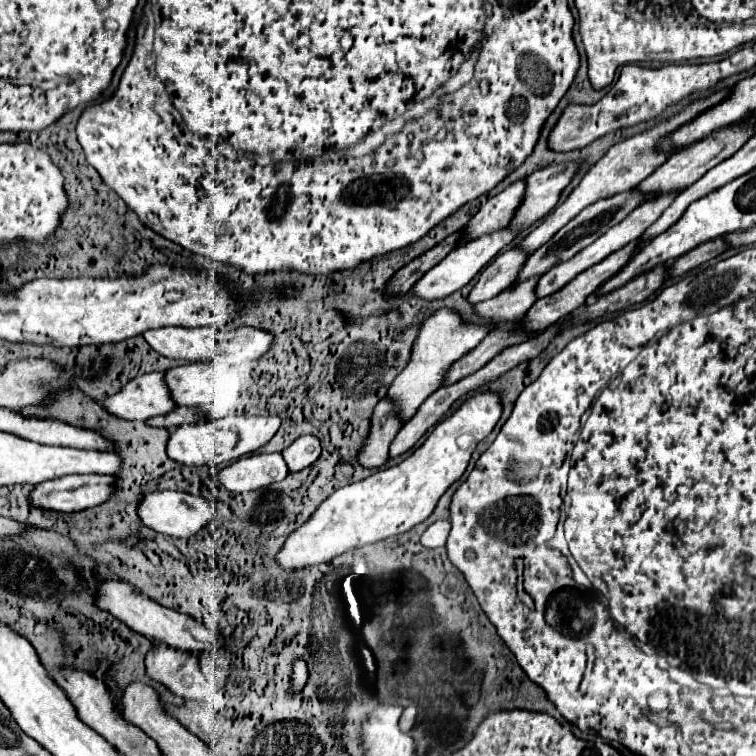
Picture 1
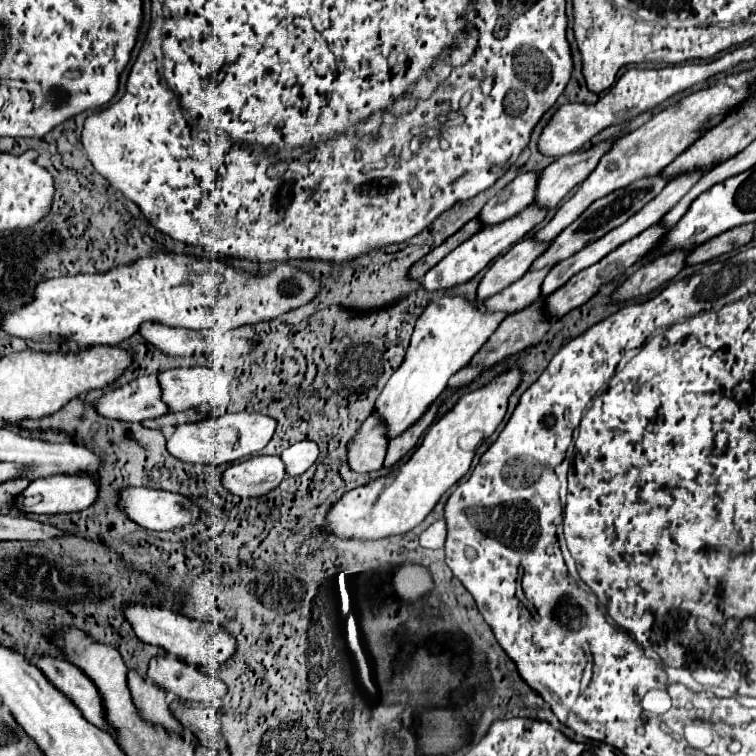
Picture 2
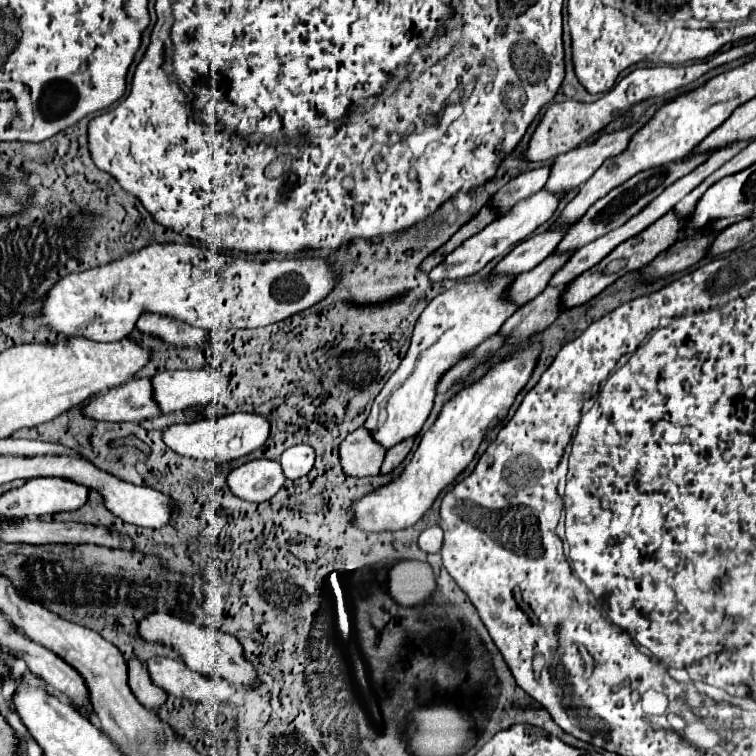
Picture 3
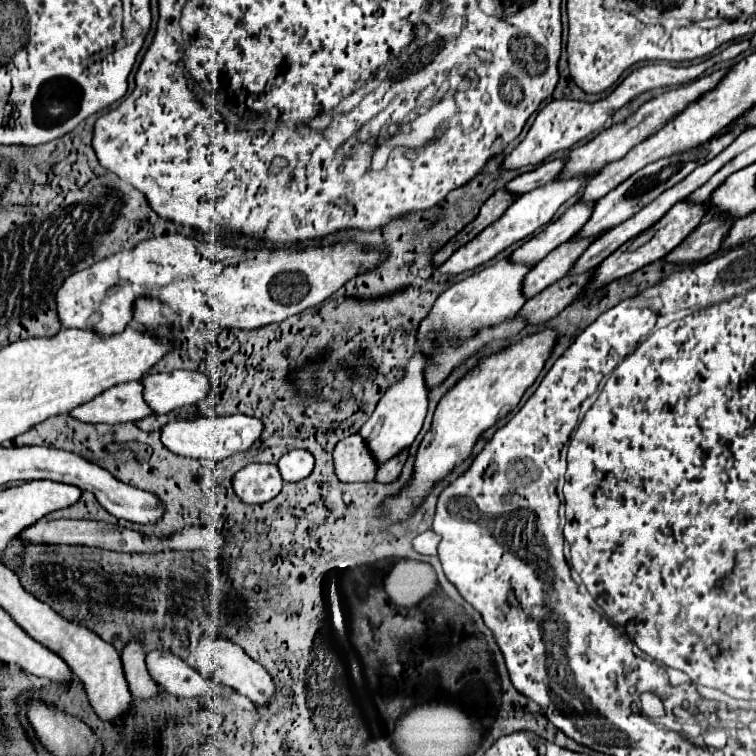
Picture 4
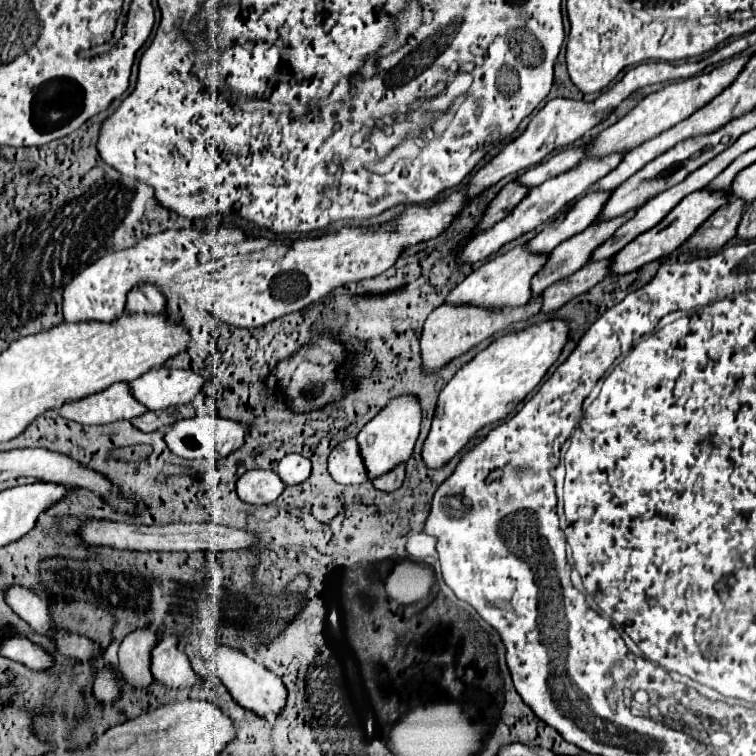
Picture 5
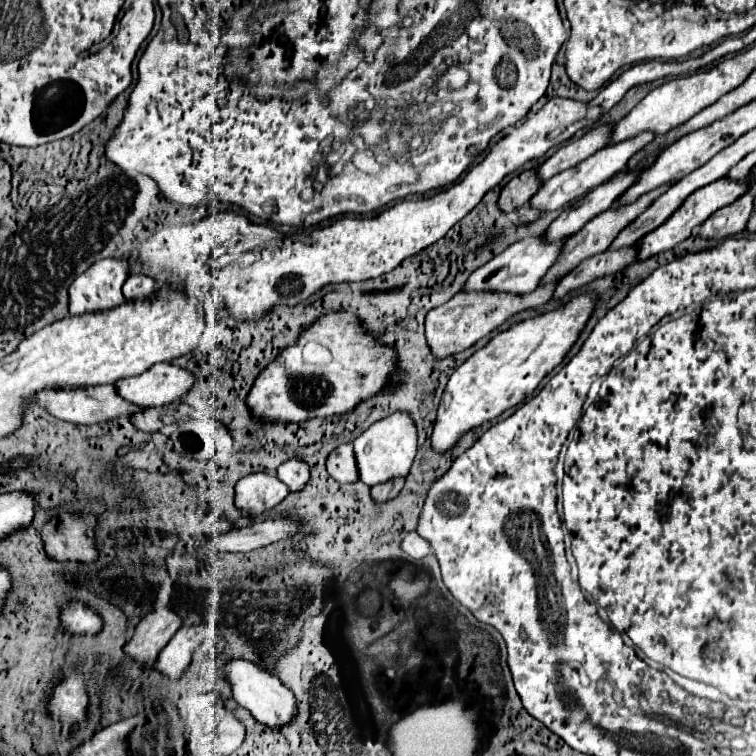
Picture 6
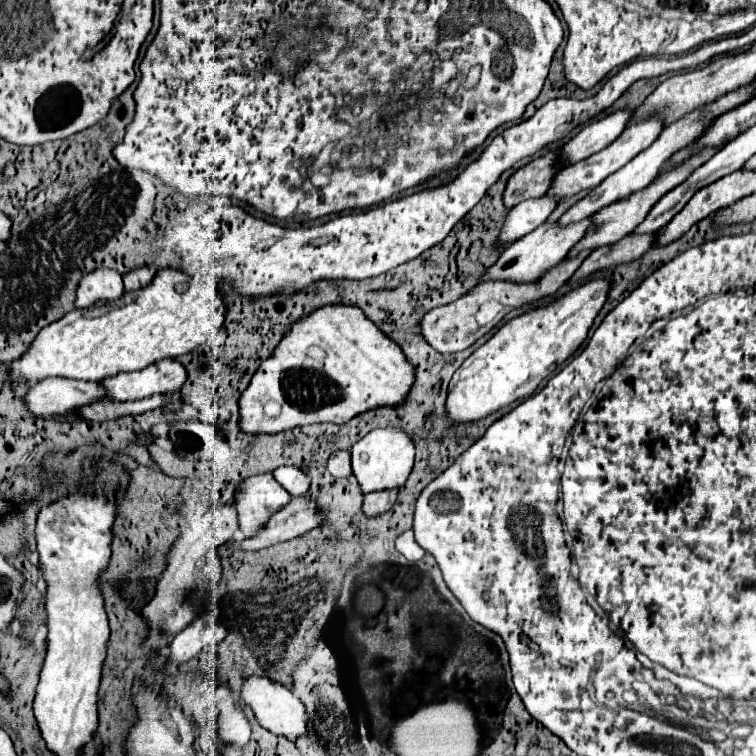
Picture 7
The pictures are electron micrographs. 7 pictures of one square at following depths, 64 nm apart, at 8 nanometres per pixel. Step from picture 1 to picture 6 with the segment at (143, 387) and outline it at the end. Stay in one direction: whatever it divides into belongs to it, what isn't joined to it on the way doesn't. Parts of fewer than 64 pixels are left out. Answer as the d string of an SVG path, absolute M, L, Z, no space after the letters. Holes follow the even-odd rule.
M114 384L100 386L100 388L84 388L84 392L44 392L44 396L40 396L40 400L36 402L58 420L66 420L72 424L100 424L100 422L122 418L122 416L132 416L142 410L140 406L124 400L118 394Z

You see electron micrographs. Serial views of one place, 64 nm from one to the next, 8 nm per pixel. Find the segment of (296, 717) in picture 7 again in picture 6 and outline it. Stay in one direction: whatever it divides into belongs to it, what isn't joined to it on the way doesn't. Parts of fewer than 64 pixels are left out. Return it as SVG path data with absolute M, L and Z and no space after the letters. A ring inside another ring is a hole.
M228 660L228 664L224 664L224 672L228 678L228 684L232 688L234 700L250 710L250 714L270 726L270 728L282 728L284 724L288 724L288 720L292 720L292 712L296 712L296 702L294 696L290 692L290 688L286 688L278 676L268 674L264 668L260 668L258 664L250 662L250 660Z

